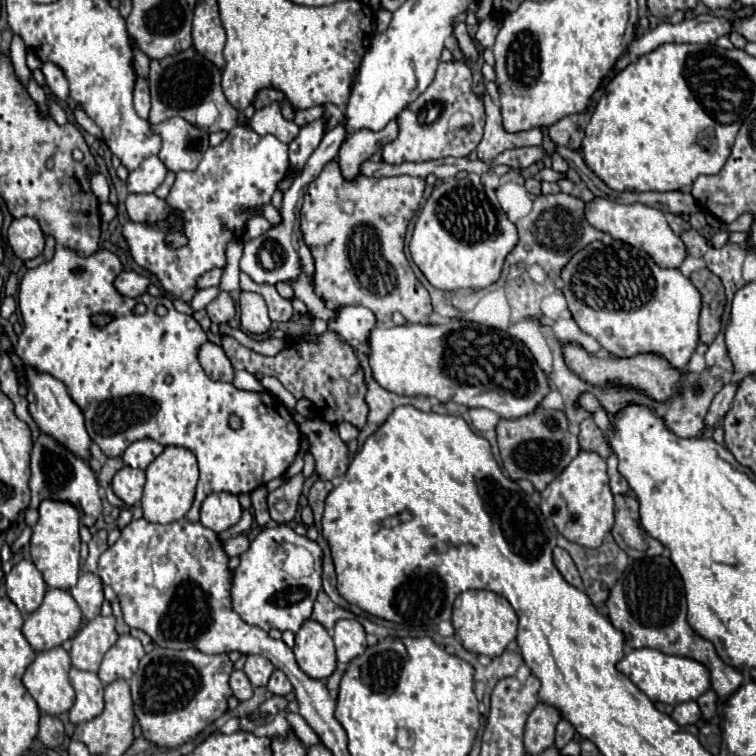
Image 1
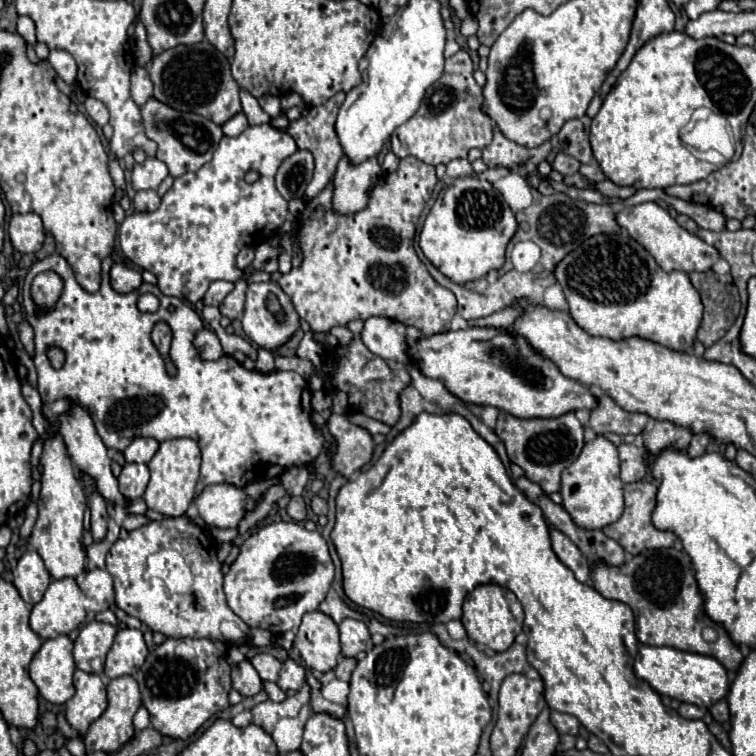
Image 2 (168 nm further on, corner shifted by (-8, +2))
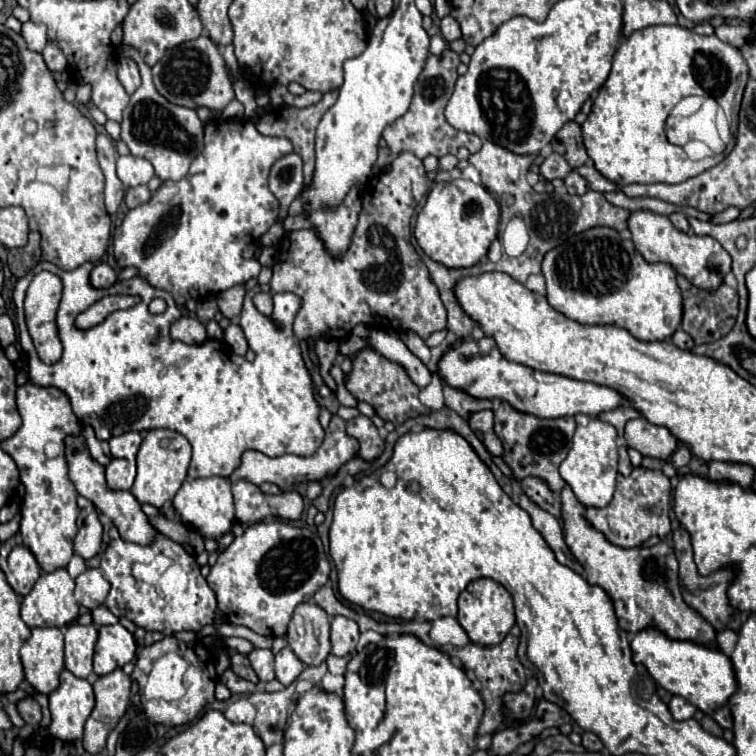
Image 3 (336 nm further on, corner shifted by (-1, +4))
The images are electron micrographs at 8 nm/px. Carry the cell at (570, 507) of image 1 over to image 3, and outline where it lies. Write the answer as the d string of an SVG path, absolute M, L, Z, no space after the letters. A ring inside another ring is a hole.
M591 418L587 426L577 426L573 436L573 446L567 458L561 462L559 472L561 478L573 488L579 502L587 508L597 506L603 508L611 502L615 492L615 476L617 476L617 430L599 418Z

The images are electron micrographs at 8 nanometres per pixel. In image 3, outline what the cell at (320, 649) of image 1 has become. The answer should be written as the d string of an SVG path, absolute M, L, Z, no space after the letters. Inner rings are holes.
M313 602L299 604L291 616L287 640L301 662L319 666L331 652L329 616L325 610Z

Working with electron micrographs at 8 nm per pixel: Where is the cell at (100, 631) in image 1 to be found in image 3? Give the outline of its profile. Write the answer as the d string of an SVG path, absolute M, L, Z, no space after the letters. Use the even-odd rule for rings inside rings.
M69 624L65 628L65 668L77 678L87 678L93 672L93 648L97 642L97 628Z

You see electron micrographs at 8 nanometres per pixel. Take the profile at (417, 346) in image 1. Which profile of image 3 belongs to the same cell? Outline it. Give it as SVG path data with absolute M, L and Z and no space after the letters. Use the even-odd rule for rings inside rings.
M491 338L481 342L465 342L463 346L453 346L439 362L439 376L453 388L465 390L475 398L501 398L509 402L515 410L539 416L539 418L561 418L587 414L597 416L605 410L615 410L623 404L623 396L613 388L599 386L593 382L581 382L559 374L547 374L533 370L529 366L511 362L503 358Z

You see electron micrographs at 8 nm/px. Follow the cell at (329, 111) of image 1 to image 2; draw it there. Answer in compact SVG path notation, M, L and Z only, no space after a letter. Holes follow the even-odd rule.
M338 92L334 98L330 98L326 104L322 106L312 106L308 110L306 116L294 120L288 128L288 134L296 140L298 148L304 148L304 150L310 150L312 156L314 156L314 162L316 162L316 170L314 170L314 178L312 182L308 184L306 188L306 200L314 198L334 176L336 172L336 164L338 160L342 158L344 152L340 152L340 140L336 140L336 128L332 128L332 124L336 124L336 108L340 108L340 104L344 102L344 92Z

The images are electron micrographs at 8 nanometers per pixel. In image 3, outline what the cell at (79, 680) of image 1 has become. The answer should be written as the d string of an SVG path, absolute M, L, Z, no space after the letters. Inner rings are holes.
M69 670L61 672L59 688L51 692L49 712L51 724L37 728L35 734L43 738L55 738L61 742L73 742L83 738L83 724L95 706L93 688L87 680L73 676Z

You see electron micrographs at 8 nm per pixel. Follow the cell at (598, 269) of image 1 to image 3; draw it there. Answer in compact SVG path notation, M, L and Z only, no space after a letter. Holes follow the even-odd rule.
M601 226L573 236L567 244L549 250L543 258L543 276L547 282L547 302L567 318L581 324L615 324L631 332L637 340L667 340L681 324L683 300L675 282L675 270L669 264L649 264L635 250L631 240L623 240L617 230Z

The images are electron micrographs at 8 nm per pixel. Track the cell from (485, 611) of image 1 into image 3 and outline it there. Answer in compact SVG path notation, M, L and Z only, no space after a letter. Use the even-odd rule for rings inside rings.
M477 578L473 580L459 596L459 624L469 634L471 642L481 646L495 646L499 644L515 624L515 610L511 594L491 578Z

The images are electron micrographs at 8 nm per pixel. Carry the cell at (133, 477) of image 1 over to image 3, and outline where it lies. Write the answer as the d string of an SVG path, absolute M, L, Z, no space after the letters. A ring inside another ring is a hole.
M113 458L105 468L105 478L111 490L129 490L135 480L135 464L125 458Z

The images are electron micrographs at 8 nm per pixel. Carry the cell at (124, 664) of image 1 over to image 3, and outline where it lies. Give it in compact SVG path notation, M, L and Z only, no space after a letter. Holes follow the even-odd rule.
M121 624L99 626L99 638L93 656L95 674L109 674L131 660L135 660L135 638L131 632Z

